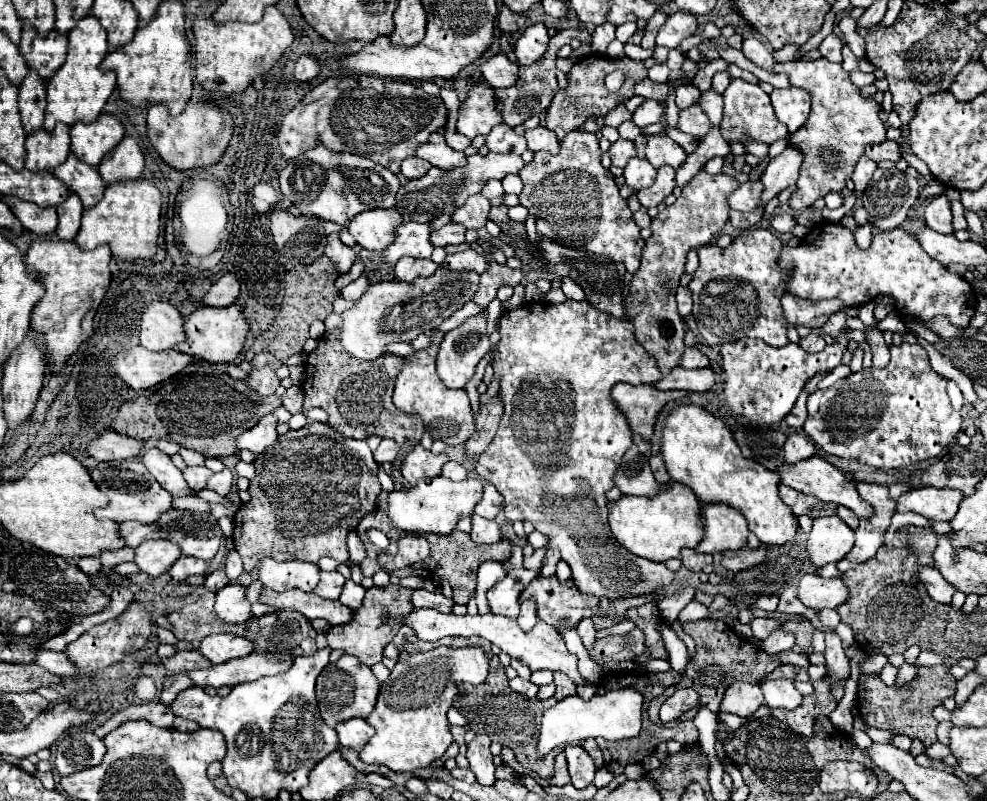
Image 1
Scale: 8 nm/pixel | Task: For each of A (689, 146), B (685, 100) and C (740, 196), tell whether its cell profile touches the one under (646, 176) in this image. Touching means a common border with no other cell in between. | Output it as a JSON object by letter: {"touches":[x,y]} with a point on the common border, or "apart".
{"A":"apart","B":"apart","C":"apart"}

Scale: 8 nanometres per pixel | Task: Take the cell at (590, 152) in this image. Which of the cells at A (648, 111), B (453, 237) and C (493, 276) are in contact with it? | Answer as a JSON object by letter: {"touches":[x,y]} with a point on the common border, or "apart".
{"A":"apart","B":"apart","C":"apart"}

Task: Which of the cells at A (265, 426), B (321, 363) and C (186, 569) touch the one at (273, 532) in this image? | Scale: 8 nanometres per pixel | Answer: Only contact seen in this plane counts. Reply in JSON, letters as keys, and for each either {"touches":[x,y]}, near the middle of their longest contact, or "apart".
{"A":{"touches":[268,446]},"B":{"touches":[335,429]},"C":"apart"}

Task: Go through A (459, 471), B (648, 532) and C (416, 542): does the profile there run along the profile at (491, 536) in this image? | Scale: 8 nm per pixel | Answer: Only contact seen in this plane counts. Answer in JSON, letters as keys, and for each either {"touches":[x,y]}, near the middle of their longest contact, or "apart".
{"A":"apart","B":"apart","C":"apart"}

